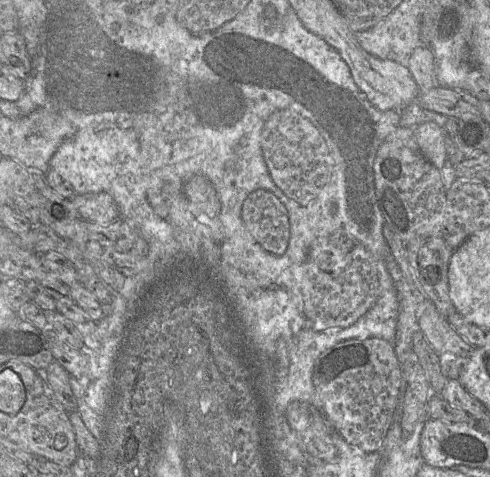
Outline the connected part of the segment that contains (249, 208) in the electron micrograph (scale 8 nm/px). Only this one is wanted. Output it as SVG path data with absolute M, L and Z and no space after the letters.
M256 189L251 192L243 202L241 216L246 229L255 242L268 251L282 254L287 251L290 241L284 241L284 239L292 235L289 226L290 219L283 203L271 191Z

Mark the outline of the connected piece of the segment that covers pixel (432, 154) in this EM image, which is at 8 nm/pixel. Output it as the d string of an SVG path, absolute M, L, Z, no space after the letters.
M423 122L414 128L420 151L435 167L441 169L448 160L444 129L435 122Z

